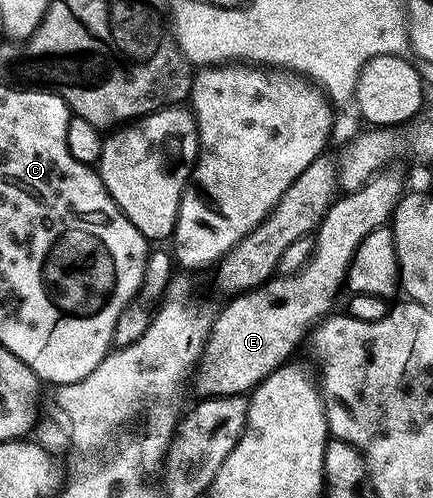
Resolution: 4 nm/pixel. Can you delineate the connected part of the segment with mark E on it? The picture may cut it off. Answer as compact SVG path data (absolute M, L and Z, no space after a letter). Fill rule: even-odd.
M383 170L375 173L371 180L358 191L345 193L342 197L335 199L321 223L318 225L311 253L304 264L291 274L280 274L270 277L260 287L253 288L233 295L231 300L219 313L216 312L211 321L209 338L206 339L205 350L195 369L192 386L196 388L198 396L237 396L245 395L267 377L272 370L287 363L296 346L307 337L314 323L322 319L333 308L334 298L345 283L347 270L350 268L352 254L356 246L372 230L383 227L394 213L404 192L401 178L391 170Z

